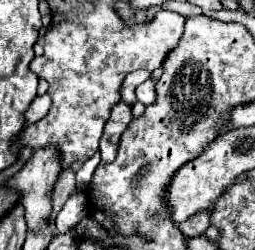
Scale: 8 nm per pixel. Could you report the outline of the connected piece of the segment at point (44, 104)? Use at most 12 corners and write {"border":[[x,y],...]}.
{"border":[[48,95],[36,97],[24,113],[26,123],[36,123],[50,111]]}

